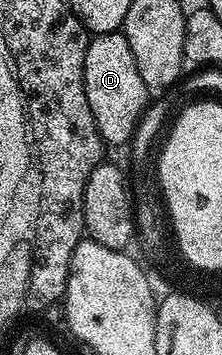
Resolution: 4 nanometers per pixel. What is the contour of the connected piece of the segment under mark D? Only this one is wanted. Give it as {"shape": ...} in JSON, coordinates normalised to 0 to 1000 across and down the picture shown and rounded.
{"shape":[[[550,85],[495,87],[468,99],[432,99],[396,118],[383,149],[383,273],[401,285],[401,307],[419,318],[419,341],[455,375],[468,406],[486,417],[563,417],[595,400],[608,358],[671,293],[671,251],[653,228],[635,228],[635,206],[617,206],[617,172],[599,172],[599,138],[581,138],[581,115],[554,101]]]}

